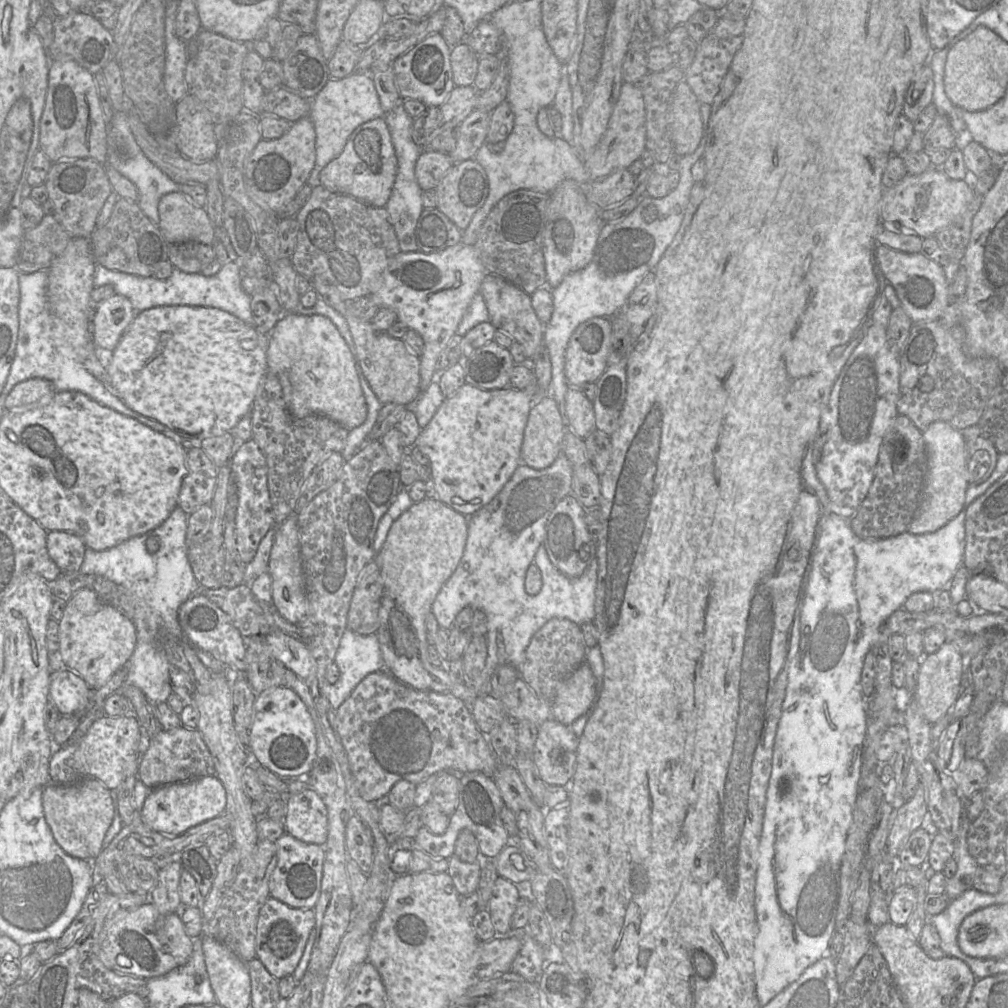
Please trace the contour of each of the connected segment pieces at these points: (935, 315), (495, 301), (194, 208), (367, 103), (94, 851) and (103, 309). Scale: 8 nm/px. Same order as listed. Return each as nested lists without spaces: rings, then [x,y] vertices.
[[[878,244],[876,254],[887,283],[895,289],[900,307],[911,321],[938,320],[949,305],[949,285],[943,267],[927,258],[923,252],[904,253]]]
[[[486,274],[481,286],[482,294],[488,308],[490,322],[496,328],[507,333],[515,342],[524,348],[526,359],[533,360],[541,344],[544,344],[544,324],[537,317],[532,304],[531,295],[516,285],[499,276]]]
[[[181,192],[165,194],[158,203],[159,229],[169,244],[195,241],[212,245],[215,239],[215,227],[204,207],[194,204]]]
[[[353,72],[342,79],[329,78],[311,100],[309,116],[316,133],[316,159],[306,183],[313,188],[319,185],[321,170],[343,152],[352,132],[361,124],[378,117],[385,117],[385,114],[380,105],[372,75]]]
[[[86,777],[73,784],[47,784],[43,788],[43,809],[56,842],[68,855],[92,862],[100,854],[114,806],[110,790],[99,780]]]
[[[114,294],[101,301],[92,316],[91,332],[98,350],[114,351],[136,311],[124,296]]]

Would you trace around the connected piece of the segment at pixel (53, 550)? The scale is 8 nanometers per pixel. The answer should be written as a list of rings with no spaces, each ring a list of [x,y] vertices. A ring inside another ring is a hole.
[[[47,531],[46,548],[61,574],[79,573],[86,550],[79,536],[66,531]]]

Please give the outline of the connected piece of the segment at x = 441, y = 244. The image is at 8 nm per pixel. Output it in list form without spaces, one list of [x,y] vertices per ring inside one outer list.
[[[437,207],[422,211],[415,229],[418,252],[441,252],[461,243],[463,231],[450,221]]]

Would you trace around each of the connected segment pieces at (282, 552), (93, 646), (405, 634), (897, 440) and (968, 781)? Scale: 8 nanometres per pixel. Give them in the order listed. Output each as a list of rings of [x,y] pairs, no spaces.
[[[290,515],[277,526],[270,553],[268,573],[272,579],[272,603],[279,614],[292,624],[308,616],[304,571],[301,561],[297,515]]]
[[[88,588],[76,591],[66,602],[58,624],[62,663],[81,676],[90,688],[102,687],[118,669],[125,667],[136,645],[134,623]]]
[[[438,499],[414,503],[391,526],[375,560],[383,580],[377,636],[385,670],[419,691],[450,692],[454,682],[447,668],[434,667],[428,657],[426,618],[443,585],[453,575],[468,539],[468,518]]]
[[[898,414],[881,442],[868,494],[850,518],[853,532],[865,540],[879,540],[907,531],[921,502],[926,469],[926,447],[922,431],[909,417]]]
[[[965,758],[951,775],[957,782],[961,799],[967,799],[985,787],[988,769],[985,763],[977,758]]]

